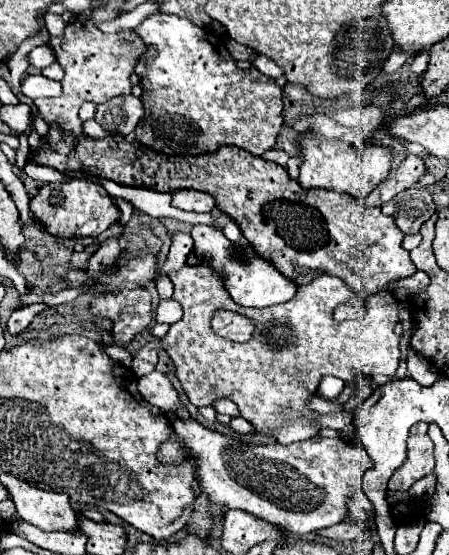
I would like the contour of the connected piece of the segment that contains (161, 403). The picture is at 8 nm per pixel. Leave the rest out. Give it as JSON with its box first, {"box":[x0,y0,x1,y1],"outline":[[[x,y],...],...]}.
{"box":[137,370,183,412],"outline":[[[155,370],[147,376],[141,376],[137,382],[137,388],[149,404],[161,408],[163,412],[175,412],[177,408],[183,408],[183,402],[179,398],[177,390],[173,388],[171,380],[167,378],[167,374],[163,374],[159,370]]]}

